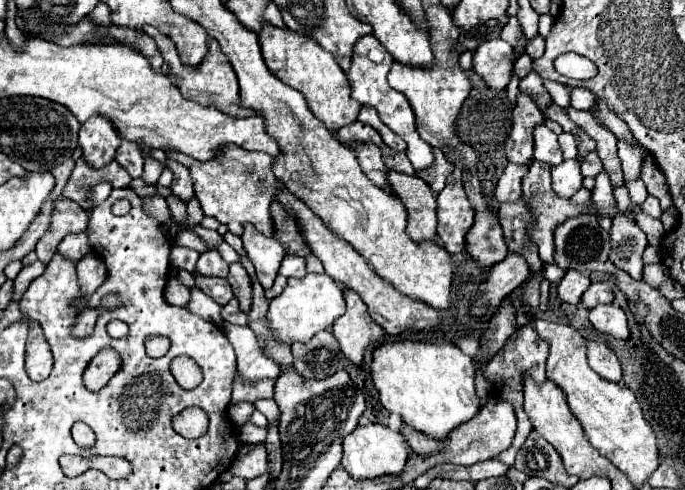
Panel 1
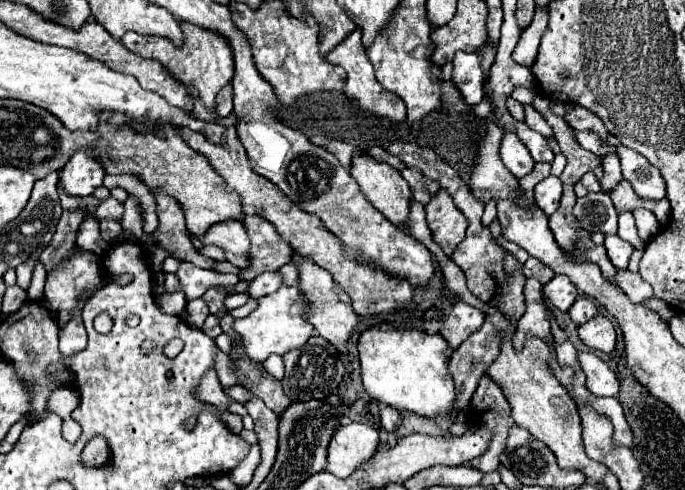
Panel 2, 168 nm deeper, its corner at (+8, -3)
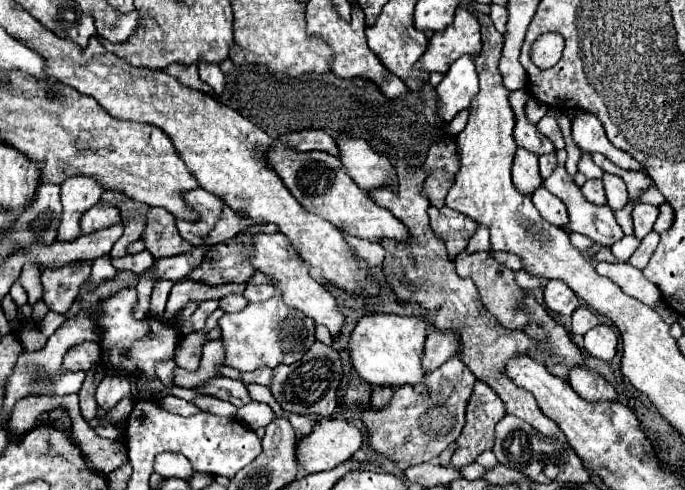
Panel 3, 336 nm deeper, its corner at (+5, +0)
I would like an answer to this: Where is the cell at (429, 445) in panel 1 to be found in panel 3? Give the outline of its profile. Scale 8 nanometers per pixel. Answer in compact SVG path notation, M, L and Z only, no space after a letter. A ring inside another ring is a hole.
M375 387L373 395L371 395L371 405L377 409L383 409L389 403L391 395L393 395L391 387Z

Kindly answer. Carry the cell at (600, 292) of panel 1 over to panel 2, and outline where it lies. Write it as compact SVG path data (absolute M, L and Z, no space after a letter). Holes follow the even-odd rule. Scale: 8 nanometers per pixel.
M580 296L580 298L576 298L576 302L574 302L572 308L568 310L568 314L570 314L572 322L580 326L580 324L586 324L590 318L594 318L594 316L598 314L598 308L594 306L592 300Z

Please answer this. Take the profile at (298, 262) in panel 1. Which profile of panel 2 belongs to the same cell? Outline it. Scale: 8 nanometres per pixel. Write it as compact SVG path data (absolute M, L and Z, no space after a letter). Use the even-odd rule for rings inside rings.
M264 272L258 278L254 278L254 282L250 282L250 298L262 298L268 296L272 292L276 292L282 286L282 278L278 272Z

